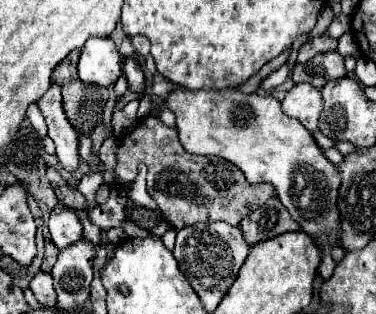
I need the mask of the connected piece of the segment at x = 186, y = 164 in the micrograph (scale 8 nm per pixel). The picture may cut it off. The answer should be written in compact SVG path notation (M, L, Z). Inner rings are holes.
M152 116L138 122L128 136L120 138L116 182L126 186L138 174L140 164L148 168L148 194L156 200L164 218L176 230L196 222L210 224L218 220L238 226L246 214L254 212L274 196L272 184L250 184L242 170L224 158L194 156L184 152L176 128L170 128Z

